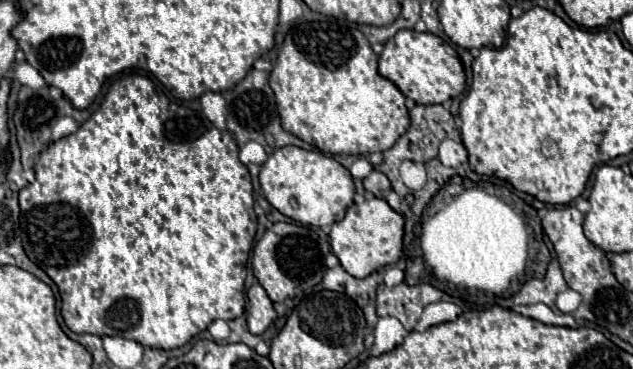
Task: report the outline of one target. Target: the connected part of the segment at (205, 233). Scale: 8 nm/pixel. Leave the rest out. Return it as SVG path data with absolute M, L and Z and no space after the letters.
M129 73L127 77L117 79L107 89L99 109L79 127L77 133L51 143L43 153L39 153L35 163L35 183L19 191L19 207L23 249L27 257L55 281L61 295L61 317L73 333L93 333L99 337L113 335L133 339L153 349L175 349L185 345L197 333L205 331L211 321L229 321L245 313L245 265L257 231L249 171L239 161L239 147L229 131L217 129L207 117L203 117L201 111L173 103L163 93L157 93L147 75Z

